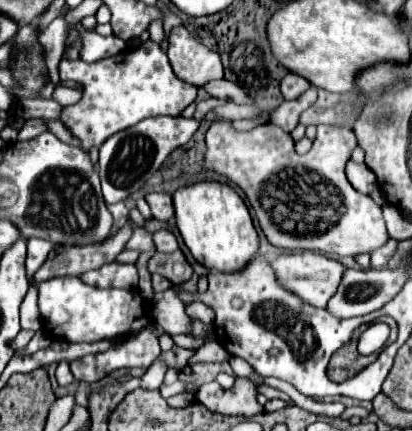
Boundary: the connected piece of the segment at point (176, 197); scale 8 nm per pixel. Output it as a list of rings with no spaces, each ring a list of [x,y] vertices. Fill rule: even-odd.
[[[197,182],[193,186],[179,188],[173,194],[173,204],[181,238],[201,266],[233,274],[241,272],[257,254],[257,230],[245,202],[231,186],[221,182]]]

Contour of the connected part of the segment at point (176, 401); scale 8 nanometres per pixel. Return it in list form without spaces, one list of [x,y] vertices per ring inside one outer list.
[[[183,392],[183,394],[171,396],[171,398],[167,400],[167,404],[169,404],[171,408],[187,408],[187,406],[191,406],[191,404],[193,404],[193,400],[195,400],[195,396],[193,396],[193,394]]]

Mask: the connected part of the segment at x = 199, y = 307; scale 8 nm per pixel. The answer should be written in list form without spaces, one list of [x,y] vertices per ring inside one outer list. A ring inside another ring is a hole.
[[[193,302],[193,304],[189,304],[189,306],[187,306],[187,314],[193,316],[193,318],[199,318],[199,320],[205,322],[205,324],[213,324],[213,320],[215,320],[213,310],[211,310],[207,304],[203,304],[203,302]]]

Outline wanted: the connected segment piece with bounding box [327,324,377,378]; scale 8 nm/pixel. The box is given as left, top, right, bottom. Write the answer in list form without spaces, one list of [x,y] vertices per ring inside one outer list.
[[[367,324],[359,326],[357,332],[353,332],[353,338],[331,356],[331,362],[327,366],[329,378],[351,378],[351,376],[355,376],[359,370],[363,370],[367,364],[371,364],[377,358],[377,354],[361,356],[357,352],[357,338],[361,336],[361,332],[365,328],[367,328]]]

